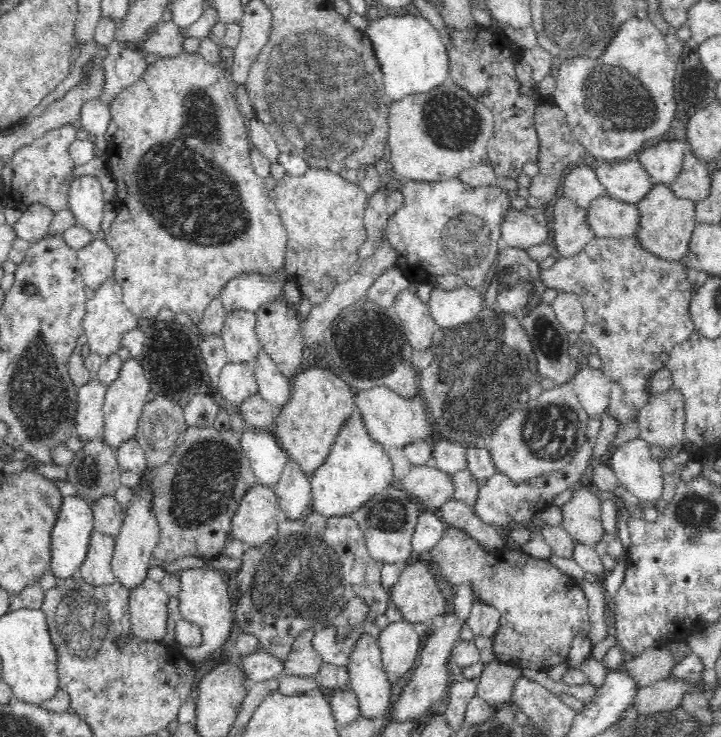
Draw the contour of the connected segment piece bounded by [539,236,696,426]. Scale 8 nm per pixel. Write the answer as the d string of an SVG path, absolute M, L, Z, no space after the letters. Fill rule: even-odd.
M634 236L620 237L620 238L598 238L592 237L582 250L579 250L575 255L570 257L561 257L556 260L553 266L550 266L548 270L539 270L539 281L550 290L557 290L559 292L576 292L580 299L582 296L588 300L590 298L590 308L596 310L596 318L585 318L586 322L583 331L588 335L588 344L597 348L597 354L601 358L601 371L611 380L611 391L609 396L609 405L606 408L606 412L616 419L619 426L622 426L626 421L634 420L638 415L639 410L646 404L646 401L650 398L650 393L646 391L648 386L646 378L652 374L652 372L660 369L663 365L660 361L662 354L670 354L670 351L678 344L678 342L684 342L684 340L692 336L694 330L696 330L694 323L691 321L689 315L689 302L691 296L694 293L695 286L691 285L685 276L687 266L683 261L668 261L662 260L646 252L643 248L639 248L637 240Z

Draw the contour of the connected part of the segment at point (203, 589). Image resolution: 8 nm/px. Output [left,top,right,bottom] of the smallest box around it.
[176,568,233,663]

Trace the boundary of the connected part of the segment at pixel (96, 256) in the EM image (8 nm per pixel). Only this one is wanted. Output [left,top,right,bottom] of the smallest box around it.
[77,238,115,290]

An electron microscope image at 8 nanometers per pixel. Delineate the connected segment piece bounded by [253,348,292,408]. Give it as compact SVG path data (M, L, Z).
M260 348L253 363L257 393L276 408L281 408L291 393L292 379L284 376L278 363L263 348Z

